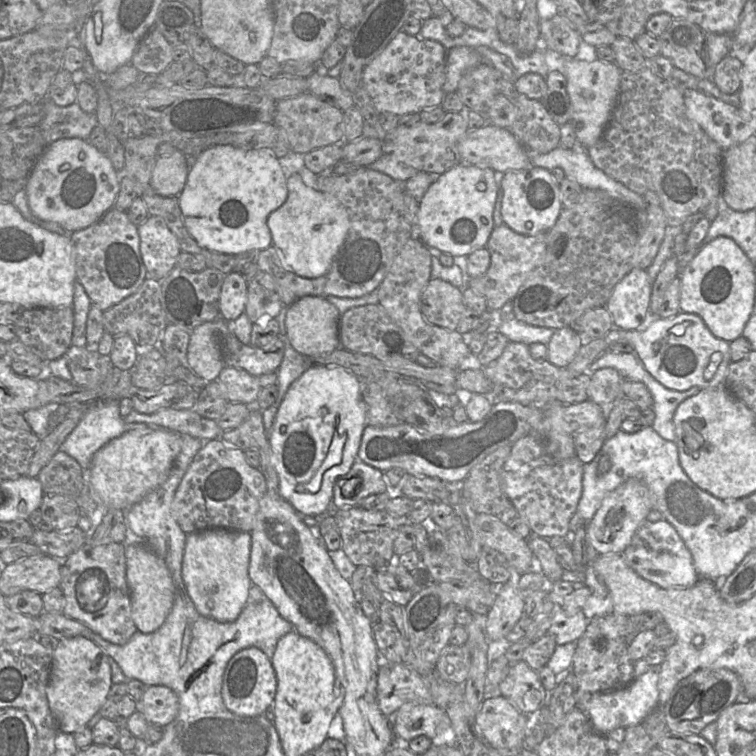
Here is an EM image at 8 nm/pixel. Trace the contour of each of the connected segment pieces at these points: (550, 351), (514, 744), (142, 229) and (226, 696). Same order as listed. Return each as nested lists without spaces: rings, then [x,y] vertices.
[[[573,327],[554,330],[547,344],[547,360],[558,368],[567,368],[581,349],[582,336]]]
[[[503,695],[484,698],[475,717],[478,732],[495,749],[523,748],[531,721]]]
[[[149,215],[137,229],[147,277],[161,281],[176,266],[181,252],[179,241],[159,216]]]
[[[257,647],[238,651],[228,662],[222,678],[221,695],[226,708],[237,716],[267,714],[274,702],[277,679],[271,659]]]

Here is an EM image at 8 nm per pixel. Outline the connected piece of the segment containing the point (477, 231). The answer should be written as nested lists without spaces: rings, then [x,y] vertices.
[[[455,165],[439,175],[422,197],[417,213],[418,236],[427,247],[451,256],[468,256],[484,248],[494,228],[493,207],[497,194],[492,169]]]

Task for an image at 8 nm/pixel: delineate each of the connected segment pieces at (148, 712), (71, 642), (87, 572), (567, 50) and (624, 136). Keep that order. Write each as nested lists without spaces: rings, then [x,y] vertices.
[[[162,685],[147,686],[142,699],[136,702],[150,725],[165,727],[171,723],[179,711],[179,700],[176,693]]]
[[[77,636],[59,641],[52,652],[47,699],[58,730],[75,733],[87,727],[90,719],[107,700],[112,686],[109,656],[91,640]]]
[[[85,543],[65,560],[61,560],[59,588],[66,599],[63,613],[85,624],[104,640],[117,645],[126,644],[137,632],[131,616],[125,550],[124,543],[100,546],[91,546]]]
[[[562,15],[540,21],[540,35],[548,49],[570,57],[577,54],[580,35]]]
[[[648,67],[638,72],[622,71],[619,93],[608,122],[597,142],[586,149],[595,167],[633,192],[654,191],[668,227],[681,226],[691,214],[701,212],[722,193],[722,149],[695,122],[686,116],[684,89],[672,79],[656,76]]]

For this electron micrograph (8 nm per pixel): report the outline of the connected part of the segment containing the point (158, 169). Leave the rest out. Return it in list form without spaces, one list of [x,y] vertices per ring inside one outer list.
[[[176,150],[156,159],[150,179],[150,187],[164,197],[178,196],[187,181],[190,167],[187,156]]]

